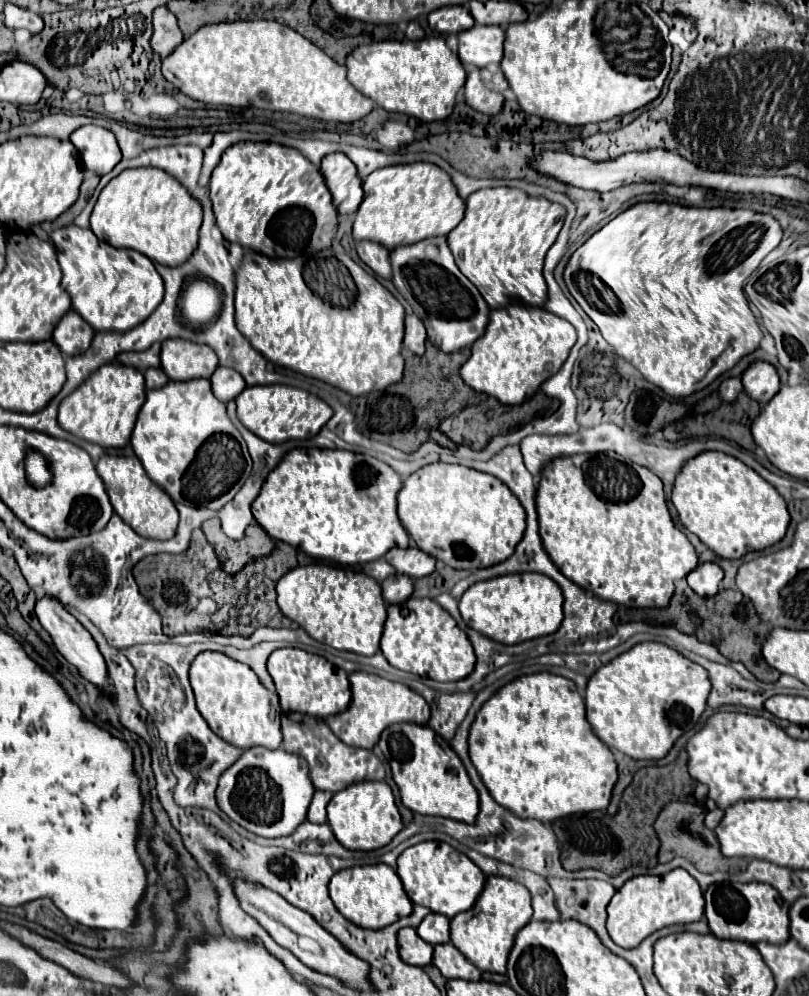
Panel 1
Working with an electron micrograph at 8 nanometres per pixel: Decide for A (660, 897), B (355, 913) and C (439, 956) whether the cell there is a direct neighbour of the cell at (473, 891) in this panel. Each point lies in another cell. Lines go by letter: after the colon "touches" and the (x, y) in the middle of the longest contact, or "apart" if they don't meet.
A: apart
B: touches (404, 887)
C: apart

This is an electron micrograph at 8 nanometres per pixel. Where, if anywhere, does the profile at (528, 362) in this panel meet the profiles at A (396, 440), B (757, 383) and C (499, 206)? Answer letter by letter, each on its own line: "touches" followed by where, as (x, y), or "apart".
A: touches (462, 377)
B: apart
C: touches (517, 303)

